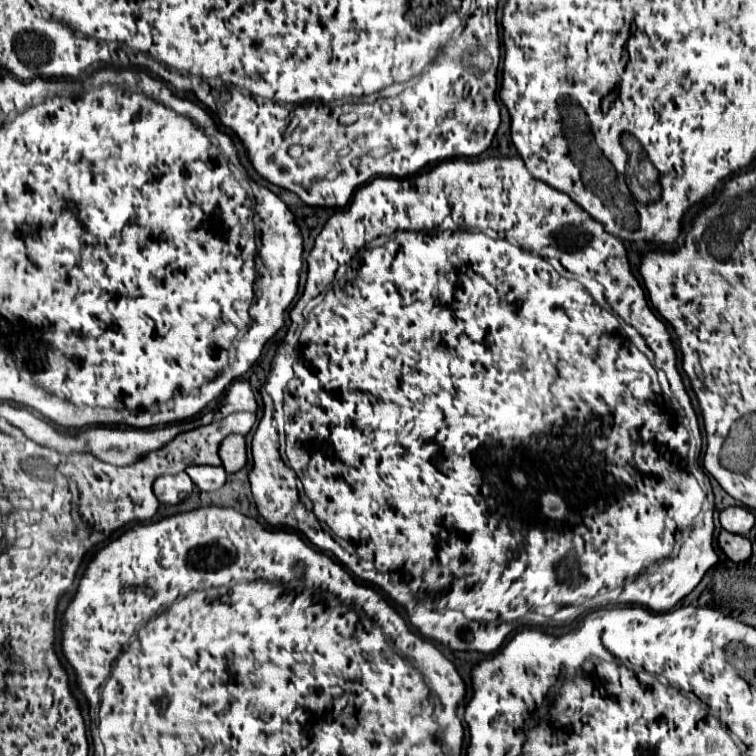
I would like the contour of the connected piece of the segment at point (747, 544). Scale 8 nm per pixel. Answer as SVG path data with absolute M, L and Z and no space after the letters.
M723 530L719 534L719 546L727 554L727 558L733 562L743 562L751 556L751 540L745 538L743 534L733 534Z

